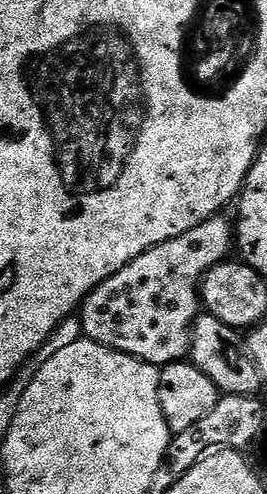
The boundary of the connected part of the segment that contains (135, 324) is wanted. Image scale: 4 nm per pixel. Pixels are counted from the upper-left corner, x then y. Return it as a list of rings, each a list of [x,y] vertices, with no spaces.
[[[216,216],[185,232],[185,236],[177,236],[165,244],[149,248],[149,252],[137,256],[137,260],[121,268],[121,272],[109,276],[109,280],[102,282],[85,299],[81,307],[84,335],[111,350],[120,350],[123,354],[148,362],[150,366],[162,368],[170,362],[184,361],[190,355],[191,331],[201,313],[203,278],[214,266],[219,266],[232,257],[236,242],[237,234],[233,229],[232,219],[230,222],[227,216]]]

